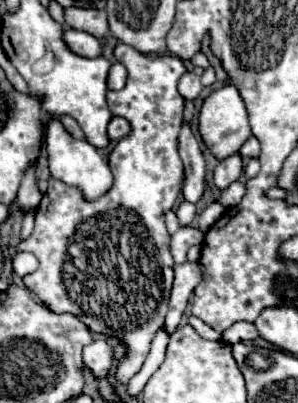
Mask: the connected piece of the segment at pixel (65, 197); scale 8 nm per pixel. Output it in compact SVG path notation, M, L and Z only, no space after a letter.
M119 44L119 46L115 48L115 58L127 68L129 76L127 76L127 84L125 84L123 90L119 90L119 92L113 92L113 90L107 92L107 102L109 102L109 108L111 108L111 112L113 112L115 116L123 116L123 118L129 120L129 124L131 124L131 134L125 136L123 140L119 140L119 144L113 148L113 152L111 152L111 156L109 156L109 168L111 168L111 172L113 172L113 176L115 176L113 188L111 188L105 196L101 196L99 200L87 202L87 200L83 200L83 196L81 196L81 192L79 192L77 188L67 186L67 184L63 184L63 182L59 182L59 180L55 180L55 178L49 178L49 188L47 188L47 192L43 194L41 204L37 206L37 212L35 212L35 226L33 226L33 232L31 232L29 238L19 240L17 252L31 252L31 254L37 256L39 268L37 268L33 274L23 276L23 284L25 284L31 292L35 292L35 294L39 296L39 300L41 300L51 312L57 312L57 314L63 314L63 312L75 314L91 332L117 338L117 340L121 340L121 342L125 344L127 352L125 352L125 356L123 356L123 358L119 360L119 364L117 364L115 378L117 378L121 384L127 384L127 382L141 370L141 366L143 366L143 362L145 362L145 358L147 358L147 354L149 354L151 340L155 338L157 330L163 326L165 316L167 316L167 308L169 308L169 294L171 294L171 284L173 284L173 266L175 266L175 262L173 262L173 256L171 256L171 252L169 252L169 232L167 232L167 228L165 228L163 216L165 216L167 210L173 208L173 204L175 204L175 200L177 200L177 196L179 196L179 192L181 192L183 176L185 176L185 174L183 174L185 170L183 170L183 164L181 164L181 158L179 158L179 152L177 152L177 136L179 136L179 128L181 128L181 124L183 124L183 102L185 102L185 100L183 100L183 96L177 92L177 82L179 82L179 78L187 72L187 68L185 68L183 60L177 58L177 56L171 56L171 54L165 54L165 56L147 56L147 54L137 52L135 48L131 48L131 46L127 46L127 44Z

